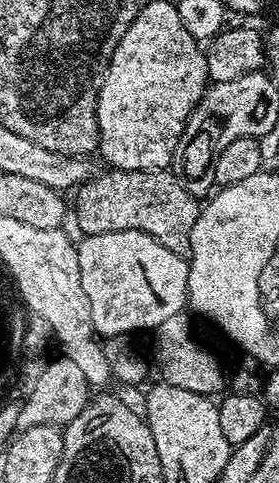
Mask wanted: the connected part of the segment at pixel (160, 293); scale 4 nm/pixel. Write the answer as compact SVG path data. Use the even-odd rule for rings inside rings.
M135 230L85 236L82 241L77 244L79 278L83 278L83 294L87 294L87 302L91 302L91 322L95 326L98 336L102 338L108 338L108 336L125 336L128 332L141 332L144 328L156 330L160 324L167 322L167 318L179 314L186 307L189 298L189 261L186 257L179 254L171 254L171 250L167 250L167 246L163 246L155 238L151 238L147 234L136 232Z

